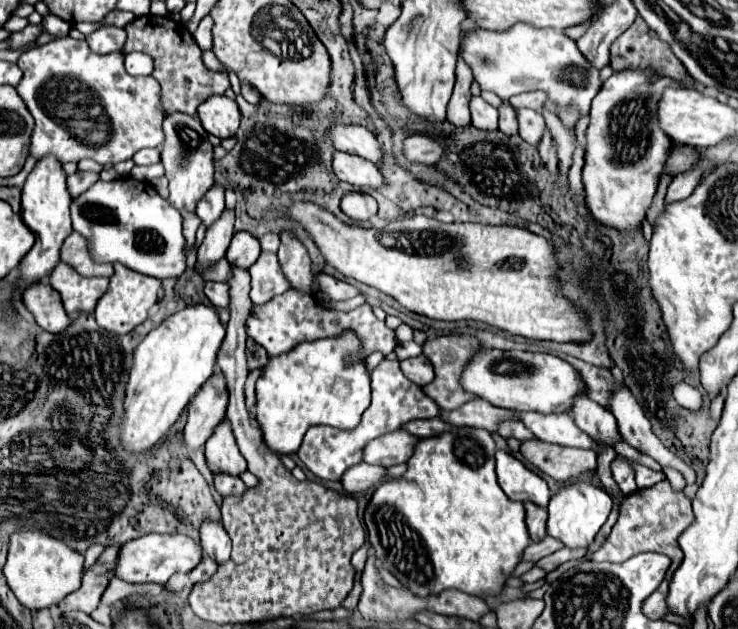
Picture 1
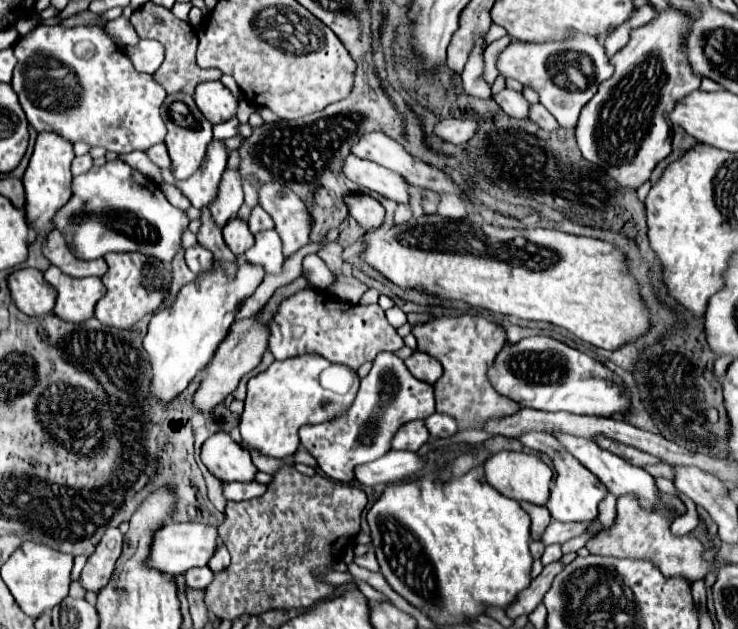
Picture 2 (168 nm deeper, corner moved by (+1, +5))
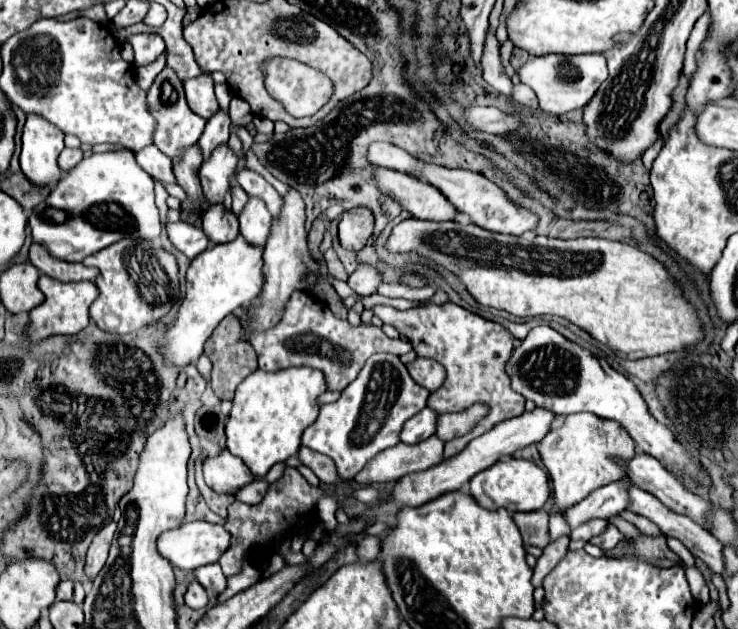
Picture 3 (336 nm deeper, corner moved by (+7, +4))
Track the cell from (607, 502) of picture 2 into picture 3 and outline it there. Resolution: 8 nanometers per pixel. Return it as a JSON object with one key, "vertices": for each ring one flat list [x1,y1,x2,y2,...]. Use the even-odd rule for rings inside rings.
{"vertices":[[608,523,606,531,604,531,604,533,600,533,598,537,592,537,592,539,590,539,590,543,598,545,600,549,612,549,612,547,616,547,616,545,618,545,618,541,622,541,622,539,624,539,624,535,616,529,616,525]]}

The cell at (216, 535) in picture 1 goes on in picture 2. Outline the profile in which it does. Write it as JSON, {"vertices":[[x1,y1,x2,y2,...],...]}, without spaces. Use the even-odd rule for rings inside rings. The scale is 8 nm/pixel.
{"vertices":[[220,544,218,546,218,552,214,554,214,558,208,562,208,568,212,572,222,572,224,568,228,568,228,564,230,564,230,554,226,552,226,546]]}

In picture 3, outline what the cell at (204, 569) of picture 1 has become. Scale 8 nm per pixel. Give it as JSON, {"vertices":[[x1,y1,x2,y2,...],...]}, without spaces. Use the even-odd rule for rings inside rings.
{"vertices":[[194,579,194,581,188,585,188,591,186,591,186,595,184,595,184,601,186,601,186,605,192,607,192,609,200,609,200,607,204,607,204,605,208,603,206,589]]}

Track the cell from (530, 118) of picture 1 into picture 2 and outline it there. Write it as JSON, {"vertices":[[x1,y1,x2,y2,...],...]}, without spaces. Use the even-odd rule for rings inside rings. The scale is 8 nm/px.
{"vertices":[[504,88,504,90,500,90,498,94,494,94,494,100,498,102,498,106,500,106,508,116,528,118,528,106,530,106,530,104,528,104,526,98,522,96,522,92]]}

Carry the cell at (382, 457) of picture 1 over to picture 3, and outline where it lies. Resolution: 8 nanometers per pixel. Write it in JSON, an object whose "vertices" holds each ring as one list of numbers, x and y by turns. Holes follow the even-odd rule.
{"vertices":[[422,409,416,417,412,417,412,419,408,419,406,423,404,423,404,429,402,429,402,433,400,433,400,441,402,443,420,443,420,441,424,441,424,439,428,439,430,435,434,435,434,431,436,431,436,413,432,411,432,409]]}

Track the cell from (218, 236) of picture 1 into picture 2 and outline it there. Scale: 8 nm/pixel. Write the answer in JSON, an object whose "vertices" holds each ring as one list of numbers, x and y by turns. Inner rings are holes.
{"vertices":[[226,168,222,174,222,180,218,184,218,196,208,206,216,224,224,226,230,218,234,218,238,214,238,208,242,206,242,202,244,202,244,194,242,194,240,174,238,174,238,170]]}

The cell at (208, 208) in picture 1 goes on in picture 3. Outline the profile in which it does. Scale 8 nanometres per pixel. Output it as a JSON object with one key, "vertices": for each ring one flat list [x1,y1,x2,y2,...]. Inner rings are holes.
{"vertices":[[218,111,216,115,212,115,206,123,206,129,198,141,198,149,202,153,202,159,208,161,208,153,212,153,218,145,224,145,228,141,228,125,230,125,230,117,222,111]]}

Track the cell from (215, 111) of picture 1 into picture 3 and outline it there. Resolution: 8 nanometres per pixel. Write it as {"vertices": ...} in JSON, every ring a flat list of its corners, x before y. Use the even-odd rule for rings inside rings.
{"vertices":[[200,75,184,81,184,91,188,105,196,115,208,119,212,117,212,113,216,113,216,109,220,109,214,95,214,81,210,75]]}

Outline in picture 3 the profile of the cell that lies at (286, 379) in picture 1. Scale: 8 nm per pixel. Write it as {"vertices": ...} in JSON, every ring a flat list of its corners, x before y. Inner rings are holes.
{"vertices":[[294,367,266,373,262,369,248,375,236,389,234,407,226,423,228,451,240,457,254,475,266,475,276,463,296,455,302,431,318,417,316,397,322,393,324,375,318,369]]}

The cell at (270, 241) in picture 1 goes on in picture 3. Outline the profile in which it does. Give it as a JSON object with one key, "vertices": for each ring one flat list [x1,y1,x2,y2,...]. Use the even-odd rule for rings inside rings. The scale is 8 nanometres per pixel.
{"vertices":[[232,187,232,211,238,215,240,209,244,209,244,205,248,203,248,195,244,193,242,187]]}

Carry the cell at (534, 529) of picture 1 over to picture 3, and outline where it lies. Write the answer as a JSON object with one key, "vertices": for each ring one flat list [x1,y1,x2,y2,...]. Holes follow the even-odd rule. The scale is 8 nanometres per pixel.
{"vertices":[[544,509,530,511,530,513,514,513,512,515,524,545,536,545,536,547,546,547,548,545,548,513]]}

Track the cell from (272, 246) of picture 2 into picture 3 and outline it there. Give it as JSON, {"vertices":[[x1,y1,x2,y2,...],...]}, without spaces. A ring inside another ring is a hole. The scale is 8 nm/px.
{"vertices":[[252,197,244,207,244,211,238,215,238,221,240,221,240,233,250,245,266,247,272,227,272,215,268,213,264,201]]}

